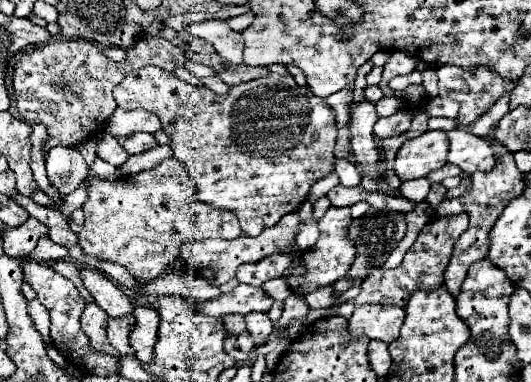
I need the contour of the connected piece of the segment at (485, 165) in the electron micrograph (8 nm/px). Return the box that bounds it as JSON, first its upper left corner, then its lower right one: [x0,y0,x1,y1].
[447,129,495,175]

